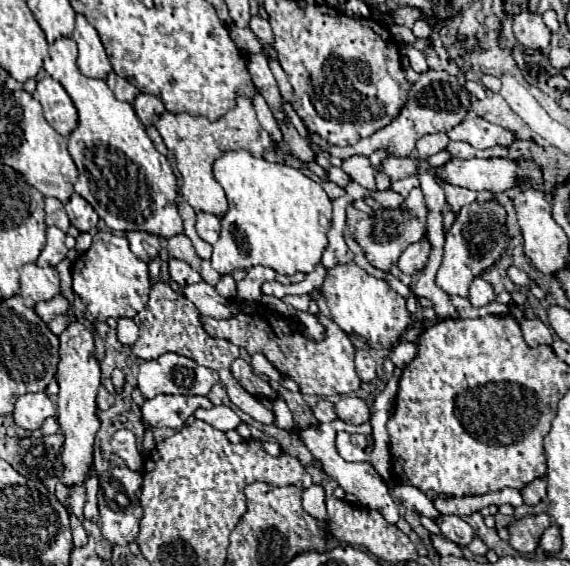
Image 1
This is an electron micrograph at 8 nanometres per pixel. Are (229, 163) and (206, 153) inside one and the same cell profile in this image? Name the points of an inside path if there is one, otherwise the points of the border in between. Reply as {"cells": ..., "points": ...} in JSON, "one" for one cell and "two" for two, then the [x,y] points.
{"cells":"two","points":[[228,203],[224,189],[215,179],[213,173],[214,162],[220,156],[223,156],[223,153],[239,149],[246,149],[255,157],[264,157]]}

